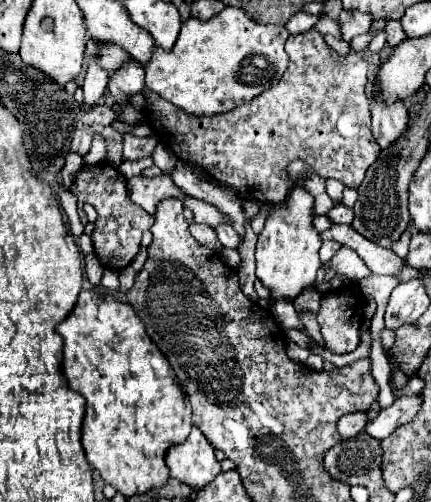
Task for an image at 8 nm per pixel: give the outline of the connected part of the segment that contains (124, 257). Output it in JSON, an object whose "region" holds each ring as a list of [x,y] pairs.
{"region":[[[101,160],[93,166],[83,166],[71,188],[69,188],[79,202],[91,204],[97,210],[95,229],[91,234],[94,252],[103,266],[121,270],[129,266],[129,262],[137,256],[141,246],[141,236],[145,230],[153,226],[153,216],[149,216],[141,206],[137,206],[127,192],[127,180],[119,168],[111,168],[107,160]]]}

